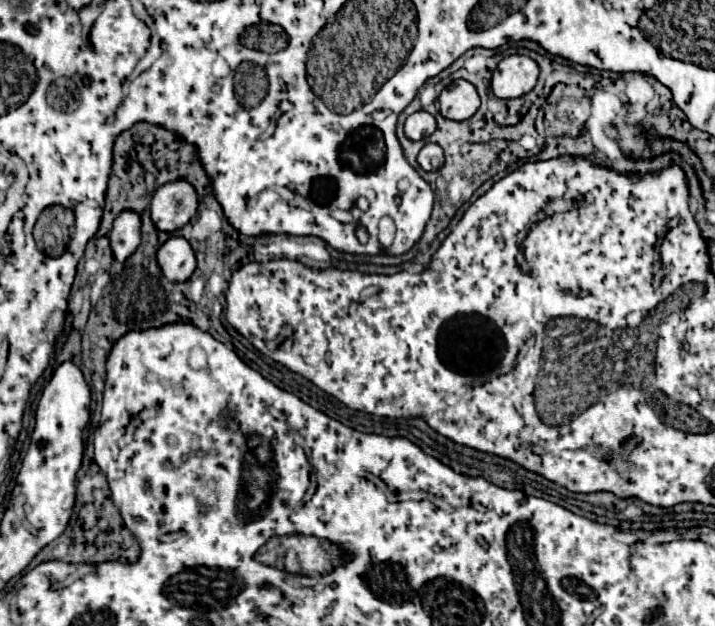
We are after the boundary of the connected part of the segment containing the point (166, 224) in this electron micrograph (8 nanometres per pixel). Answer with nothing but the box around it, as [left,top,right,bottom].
[151,180,197,232]

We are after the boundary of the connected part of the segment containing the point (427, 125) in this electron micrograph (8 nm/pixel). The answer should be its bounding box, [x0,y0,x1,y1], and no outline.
[405,110,437,140]

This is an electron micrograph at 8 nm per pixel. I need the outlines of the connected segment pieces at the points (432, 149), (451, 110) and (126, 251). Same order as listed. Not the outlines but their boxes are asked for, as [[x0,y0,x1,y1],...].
[[417,144,445,172],[439,80,481,120],[111,210,141,262]]

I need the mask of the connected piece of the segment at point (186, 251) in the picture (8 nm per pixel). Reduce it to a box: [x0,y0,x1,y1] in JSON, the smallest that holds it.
[157,236,195,282]

